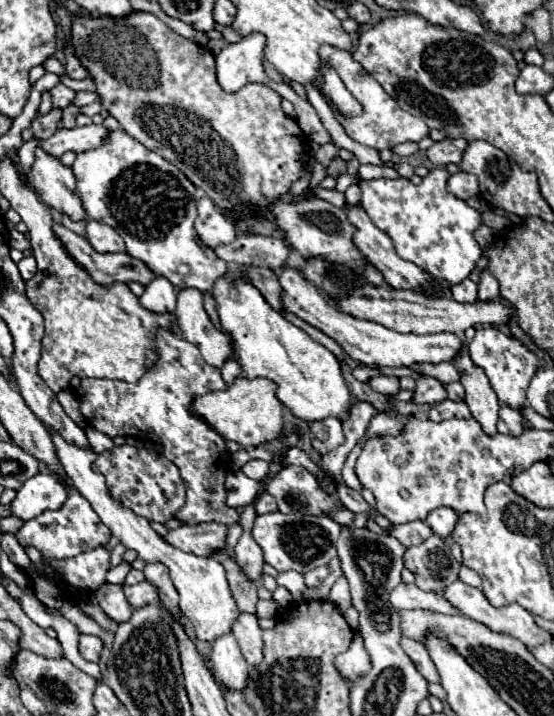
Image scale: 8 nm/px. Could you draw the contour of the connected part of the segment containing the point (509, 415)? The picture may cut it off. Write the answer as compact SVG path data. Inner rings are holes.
M501 406L501 410L499 410L499 424L497 424L497 428L499 428L499 432L501 434L513 434L513 436L519 436L519 434L523 434L527 428L525 428L525 424L523 424L523 418L521 418L521 414L517 414L513 408L509 408L509 406Z

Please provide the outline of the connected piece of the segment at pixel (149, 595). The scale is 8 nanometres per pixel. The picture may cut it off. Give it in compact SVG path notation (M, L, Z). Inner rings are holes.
M139 582L135 586L125 586L125 598L133 608L141 608L145 604L157 602L157 590L149 586L149 582Z

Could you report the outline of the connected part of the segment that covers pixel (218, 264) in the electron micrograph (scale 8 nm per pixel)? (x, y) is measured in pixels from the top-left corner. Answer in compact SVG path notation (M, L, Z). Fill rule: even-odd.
M123 130L109 132L105 142L95 150L77 154L71 170L77 178L85 212L93 220L115 228L127 246L127 254L145 262L157 276L167 278L173 286L209 292L215 280L227 272L227 262L203 246L193 228L197 218L197 188L181 170ZM179 264L189 266L187 276L177 272Z

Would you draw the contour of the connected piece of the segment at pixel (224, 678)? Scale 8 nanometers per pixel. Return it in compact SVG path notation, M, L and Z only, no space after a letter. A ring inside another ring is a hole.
M231 632L219 636L213 642L213 650L211 650L211 666L213 666L213 674L215 678L225 686L225 690L241 690L247 682L247 674L249 674L249 664L243 658L237 640Z

